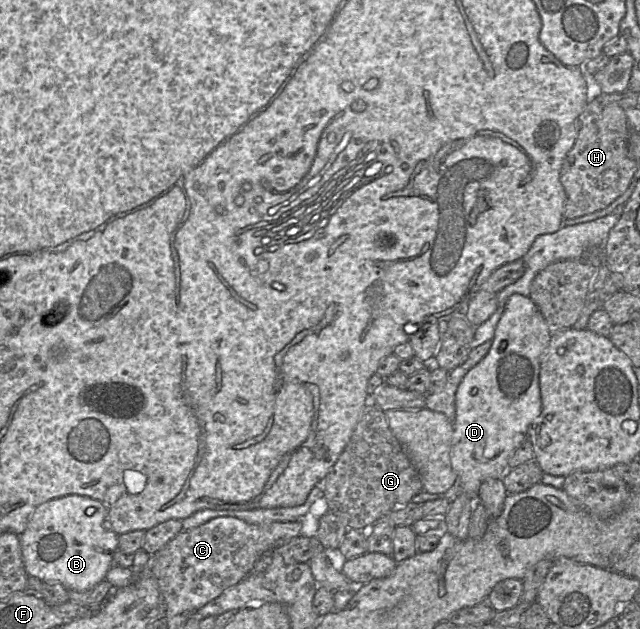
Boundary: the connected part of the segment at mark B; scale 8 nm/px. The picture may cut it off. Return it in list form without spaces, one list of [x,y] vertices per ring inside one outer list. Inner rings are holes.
[[[67,495],[52,499],[37,506],[30,516],[27,527],[25,528],[24,532],[19,536],[21,553],[27,574],[29,576],[40,579],[42,582],[58,582],[68,590],[88,590],[99,584],[101,581],[105,580],[107,572],[114,565],[113,556],[116,550],[118,550],[119,541],[119,535],[117,535],[114,531],[107,527],[107,516],[108,513],[106,511],[106,508],[104,508],[101,502],[86,496]]]

